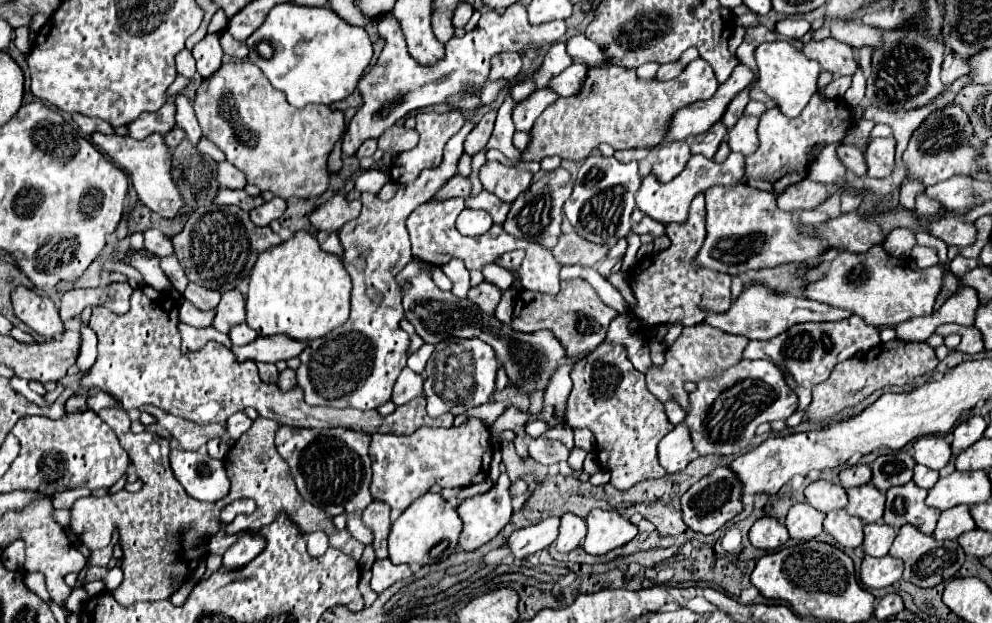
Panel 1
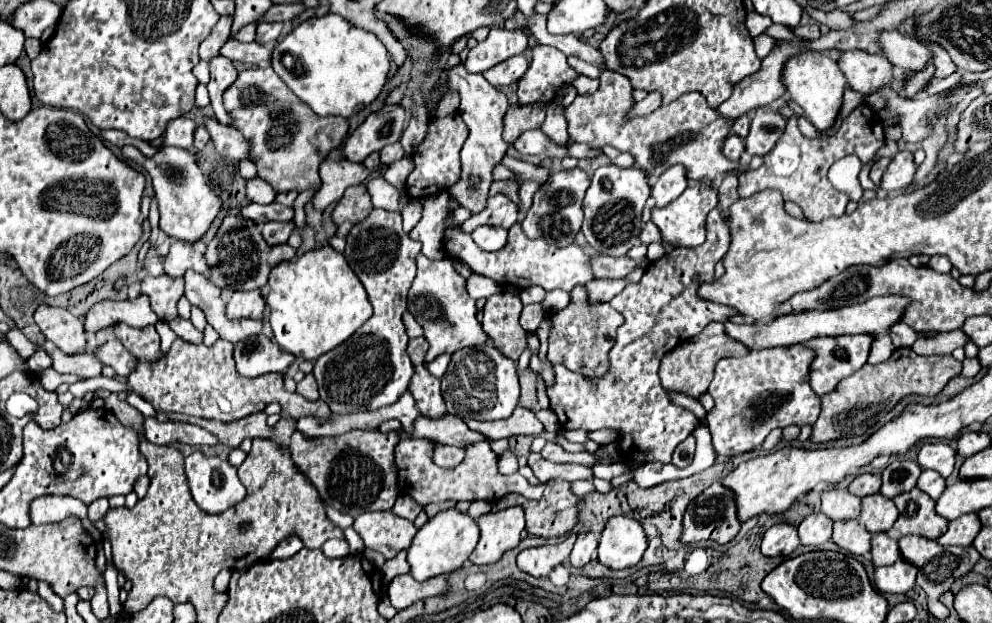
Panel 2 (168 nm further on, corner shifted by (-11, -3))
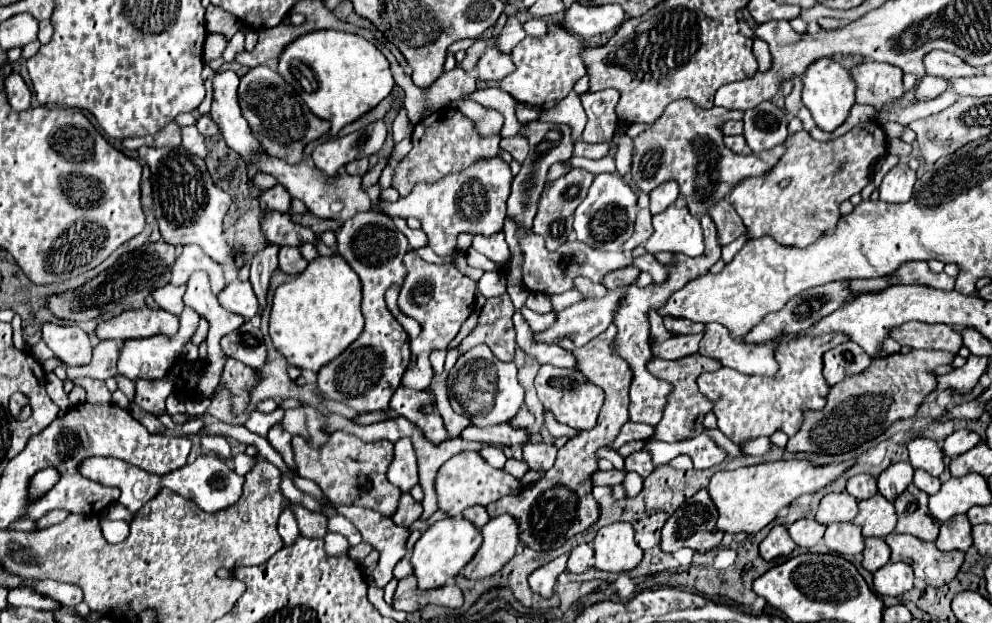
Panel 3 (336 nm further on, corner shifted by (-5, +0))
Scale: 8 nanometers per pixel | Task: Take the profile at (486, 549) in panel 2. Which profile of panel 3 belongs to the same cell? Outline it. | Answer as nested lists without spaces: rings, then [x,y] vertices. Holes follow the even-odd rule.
[[[510,514],[492,518],[482,526],[482,538],[482,546],[462,570],[466,578],[492,576],[514,556],[518,544],[518,520]]]

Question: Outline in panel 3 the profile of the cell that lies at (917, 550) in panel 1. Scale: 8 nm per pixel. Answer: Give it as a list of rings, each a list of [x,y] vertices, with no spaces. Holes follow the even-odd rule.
[[[888,534],[886,544],[892,550],[894,562],[906,562],[914,568],[916,578],[922,578],[930,586],[948,584],[960,570],[964,554],[960,550],[942,552],[934,542],[924,542],[910,534]]]

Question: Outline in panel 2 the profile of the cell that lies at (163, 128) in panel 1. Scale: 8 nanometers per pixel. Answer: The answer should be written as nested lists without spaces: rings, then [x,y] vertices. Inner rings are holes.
[[[178,117],[178,119],[168,123],[168,129],[164,133],[162,143],[182,147],[182,149],[190,149],[194,143],[194,129],[196,129],[196,123],[192,119]]]

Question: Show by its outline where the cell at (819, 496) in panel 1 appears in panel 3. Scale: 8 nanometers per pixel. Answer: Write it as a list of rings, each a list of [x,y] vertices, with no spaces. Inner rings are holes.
[[[832,492],[820,500],[816,520],[822,524],[850,522],[858,514],[858,500],[848,492]]]

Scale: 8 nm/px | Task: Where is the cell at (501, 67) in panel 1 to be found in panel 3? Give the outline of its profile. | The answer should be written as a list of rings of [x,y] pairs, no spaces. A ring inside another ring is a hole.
[[[488,48],[478,60],[478,78],[480,80],[502,80],[514,72],[512,54],[504,54],[498,48]]]

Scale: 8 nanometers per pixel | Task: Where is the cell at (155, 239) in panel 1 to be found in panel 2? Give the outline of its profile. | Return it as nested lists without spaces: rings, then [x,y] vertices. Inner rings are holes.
[[[174,241],[172,247],[170,247],[170,253],[164,261],[164,273],[168,277],[176,279],[176,277],[184,277],[184,273],[188,269],[194,269],[196,273],[200,273],[204,277],[210,277],[210,269],[208,269],[208,263],[206,263],[204,255],[196,253],[192,249],[192,245],[188,245],[188,243]]]

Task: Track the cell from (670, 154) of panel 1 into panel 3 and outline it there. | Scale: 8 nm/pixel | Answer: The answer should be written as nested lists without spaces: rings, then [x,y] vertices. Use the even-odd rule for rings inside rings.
[[[664,182],[662,186],[656,186],[650,192],[650,212],[658,214],[662,210],[666,210],[672,202],[676,202],[680,190],[678,190],[678,182]]]

